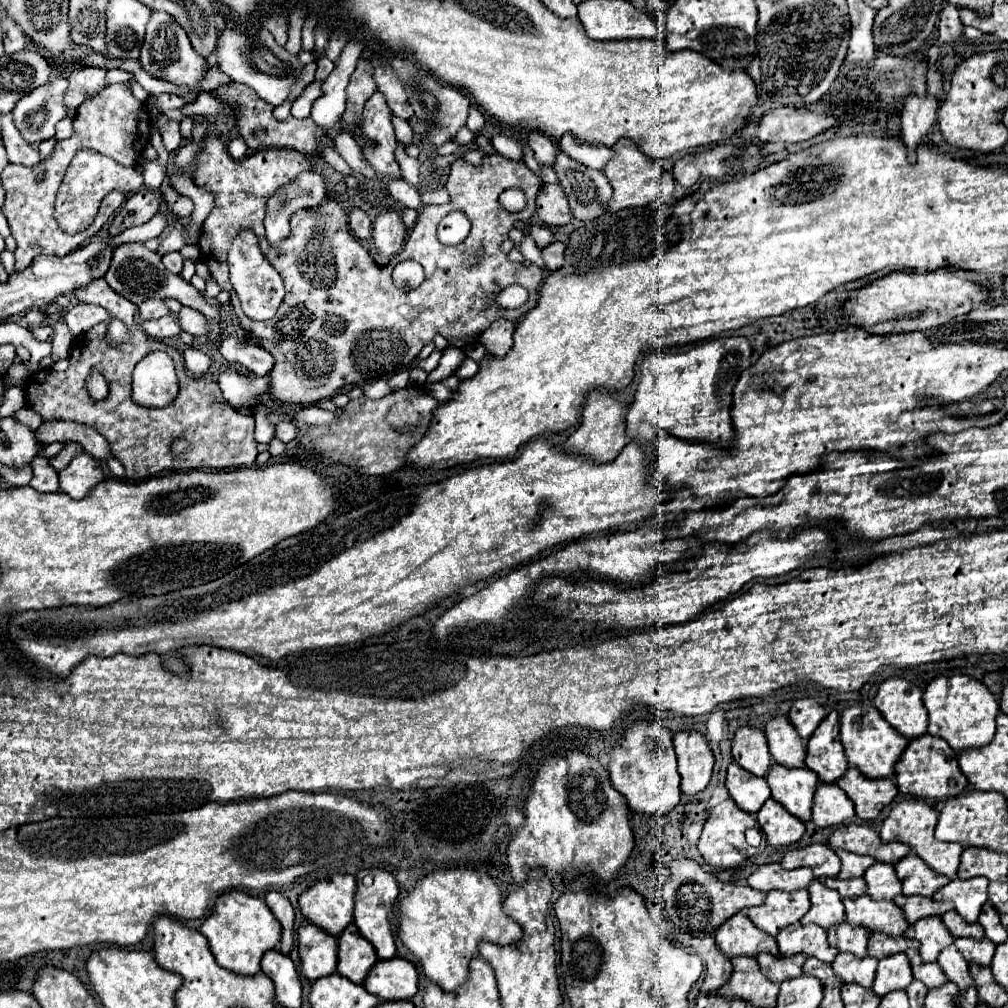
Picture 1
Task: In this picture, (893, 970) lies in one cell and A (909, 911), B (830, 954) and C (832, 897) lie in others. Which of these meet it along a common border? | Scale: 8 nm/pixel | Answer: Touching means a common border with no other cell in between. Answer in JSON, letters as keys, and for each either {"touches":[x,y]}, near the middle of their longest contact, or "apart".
{"A":"apart","B":"apart","C":"apart"}

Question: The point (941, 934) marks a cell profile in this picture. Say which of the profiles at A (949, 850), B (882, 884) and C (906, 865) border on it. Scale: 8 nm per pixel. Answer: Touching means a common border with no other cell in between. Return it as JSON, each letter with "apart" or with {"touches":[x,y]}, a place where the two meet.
{"A":"apart","B":"apart","C":"apart"}

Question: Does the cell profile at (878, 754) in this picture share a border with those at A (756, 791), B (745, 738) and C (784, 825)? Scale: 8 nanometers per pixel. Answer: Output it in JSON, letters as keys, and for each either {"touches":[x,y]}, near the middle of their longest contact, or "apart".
{"A":"apart","B":"apart","C":"apart"}

